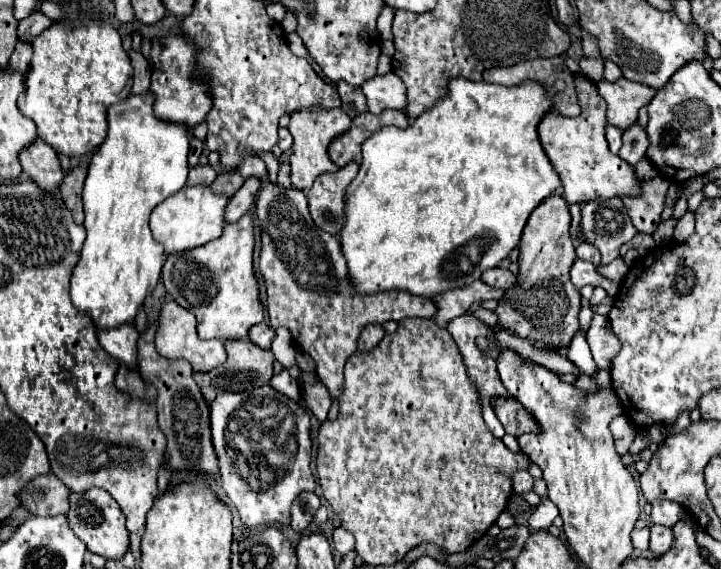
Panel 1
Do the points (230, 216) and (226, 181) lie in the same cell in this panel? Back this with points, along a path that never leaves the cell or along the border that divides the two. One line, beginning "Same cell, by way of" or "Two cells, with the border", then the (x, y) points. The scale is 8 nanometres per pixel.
Two cells, with the border (228, 199), (231, 199), (237, 193), (237, 190), (239, 190), (239, 188), (241, 188), (241, 186), (245, 183), (245, 179)

